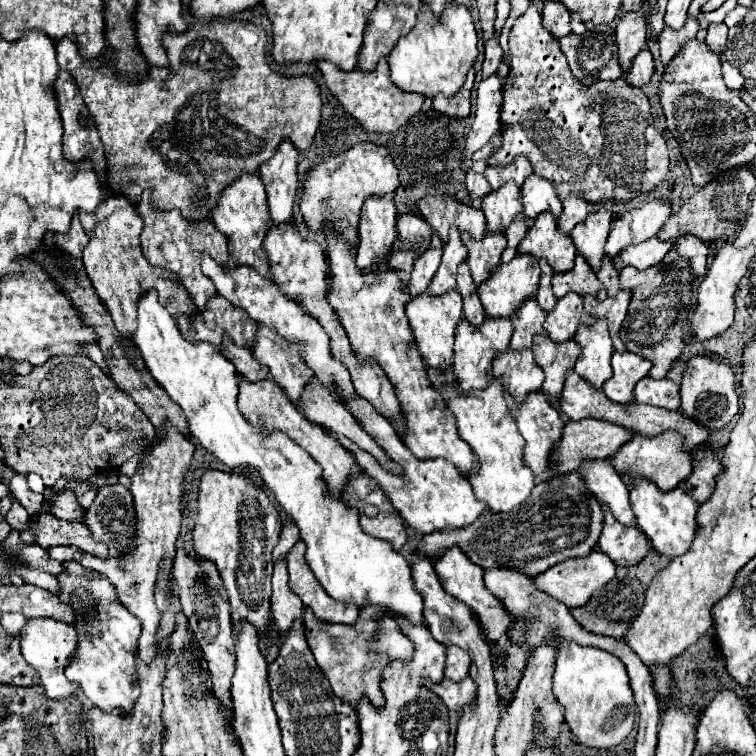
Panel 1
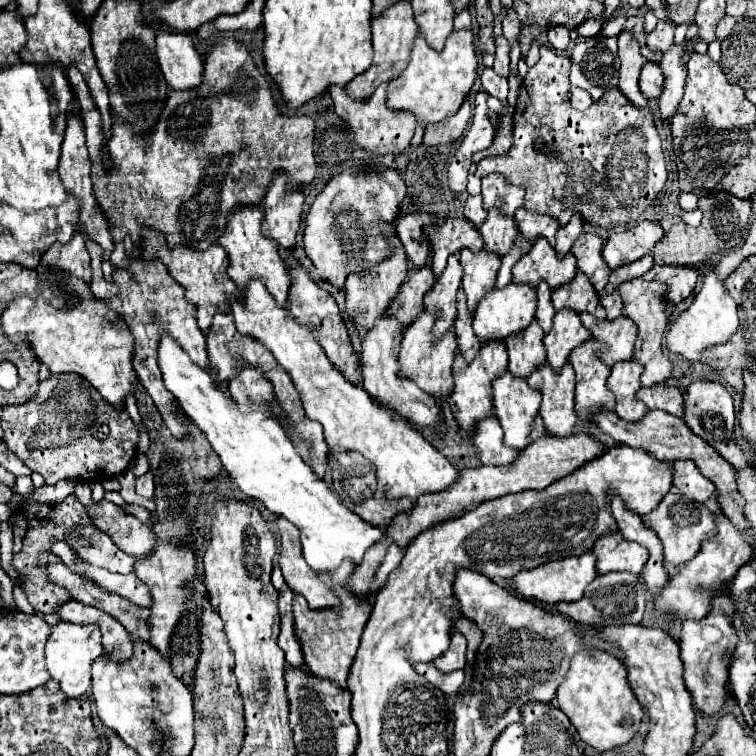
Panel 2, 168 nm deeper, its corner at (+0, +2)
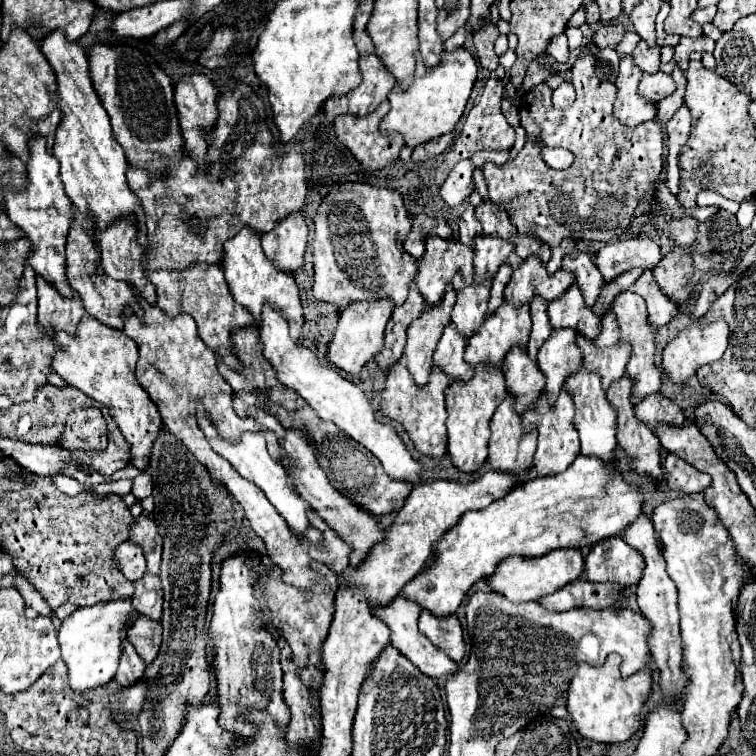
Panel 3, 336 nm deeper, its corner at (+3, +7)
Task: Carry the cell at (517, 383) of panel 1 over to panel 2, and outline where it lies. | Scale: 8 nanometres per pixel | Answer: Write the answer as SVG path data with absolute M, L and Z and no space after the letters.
M506 372L494 380L494 414L504 430L506 446L524 450L534 442L530 432L538 410L540 394L522 382L522 378L512 378L512 374Z

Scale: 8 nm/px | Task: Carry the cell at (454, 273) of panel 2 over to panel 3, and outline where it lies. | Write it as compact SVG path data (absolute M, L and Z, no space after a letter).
M447 285L447 293L443 301L433 307L425 307L419 319L411 321L407 329L407 345L405 345L405 361L407 367L419 387L427 383L431 371L431 353L443 333L447 321L451 321L451 309L455 305L453 285Z

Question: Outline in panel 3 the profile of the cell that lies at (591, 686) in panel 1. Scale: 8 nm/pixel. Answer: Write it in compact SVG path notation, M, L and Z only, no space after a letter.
M609 655L603 667L591 667L583 663L569 683L567 711L573 717L579 735L589 741L607 745L623 743L639 729L641 709L651 691L651 677L649 671L639 671L623 679L619 673L619 663L621 659L617 655Z

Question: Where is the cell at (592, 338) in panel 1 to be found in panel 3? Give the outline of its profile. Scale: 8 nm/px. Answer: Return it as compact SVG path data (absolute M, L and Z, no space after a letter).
M579 367L575 373L571 373L563 385L571 395L573 395L573 403L575 403L575 427L579 431L579 439L581 439L581 453L583 455L595 455L603 461L609 461L613 457L613 451L617 447L617 437L615 437L615 419L617 413L613 409L613 405L607 401L607 395L601 387L599 375L591 373L589 369Z

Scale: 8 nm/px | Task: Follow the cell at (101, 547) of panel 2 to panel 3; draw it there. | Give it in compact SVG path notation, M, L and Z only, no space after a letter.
M123 541L123 545L115 549L115 565L119 565L121 573L129 581L137 581L145 573L145 557L141 549L129 541Z

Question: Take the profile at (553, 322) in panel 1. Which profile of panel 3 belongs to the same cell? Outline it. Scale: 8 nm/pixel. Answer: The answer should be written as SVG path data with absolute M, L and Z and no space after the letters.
M553 329L553 333L541 345L539 355L537 355L539 369L547 377L545 391L551 403L557 401L559 389L563 387L565 377L577 371L581 367L581 361L583 357L575 341L575 331L573 329Z

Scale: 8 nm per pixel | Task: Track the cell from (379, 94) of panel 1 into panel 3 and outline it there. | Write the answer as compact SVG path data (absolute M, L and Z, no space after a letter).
M385 99L375 113L367 117L335 117L335 133L341 143L353 153L353 157L367 169L381 169L399 157L403 149L403 139L399 133L383 135L379 131L379 121L389 111L389 101Z

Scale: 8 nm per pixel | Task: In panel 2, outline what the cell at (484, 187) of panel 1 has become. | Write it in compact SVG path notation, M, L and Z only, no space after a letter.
M468 196L464 206L464 216L474 224L480 226L486 218L486 210L482 208L482 196Z

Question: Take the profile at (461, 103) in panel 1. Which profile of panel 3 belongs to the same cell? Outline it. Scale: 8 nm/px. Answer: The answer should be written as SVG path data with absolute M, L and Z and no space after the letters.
M445 133L443 137L437 137L435 141L425 141L423 145L417 145L413 149L413 161L425 161L425 159L431 159L439 153L443 153L455 139L455 133Z

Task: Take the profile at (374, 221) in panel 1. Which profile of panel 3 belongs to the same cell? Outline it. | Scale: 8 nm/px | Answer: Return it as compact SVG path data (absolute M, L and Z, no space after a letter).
M375 299L375 301L353 301L347 305L347 309L341 311L337 331L333 335L333 341L329 343L327 359L337 365L339 369L345 369L351 375L359 375L361 367L383 349L383 331L387 325L387 319L391 315L395 305L387 299Z

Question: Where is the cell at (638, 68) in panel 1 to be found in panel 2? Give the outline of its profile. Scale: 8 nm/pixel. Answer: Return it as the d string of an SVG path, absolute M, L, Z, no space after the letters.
M648 62L640 72L640 90L646 98L660 98L664 90L664 74L658 64Z

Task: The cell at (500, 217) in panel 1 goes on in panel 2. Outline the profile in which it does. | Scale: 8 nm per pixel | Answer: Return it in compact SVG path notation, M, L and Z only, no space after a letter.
M492 208L484 220L484 224L478 228L484 240L484 250L498 254L500 258L508 254L512 244L516 242L518 230L516 222L510 216L504 216L500 210Z

